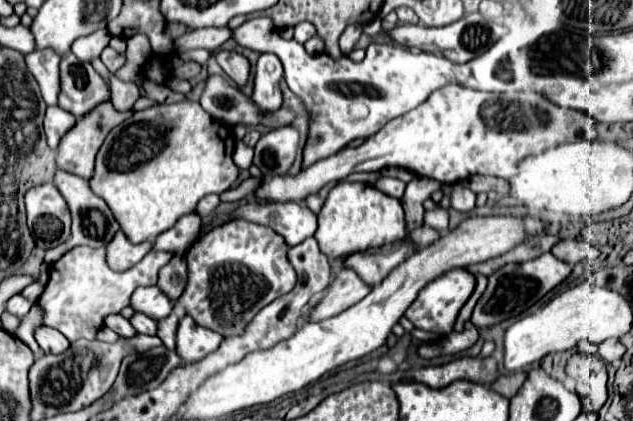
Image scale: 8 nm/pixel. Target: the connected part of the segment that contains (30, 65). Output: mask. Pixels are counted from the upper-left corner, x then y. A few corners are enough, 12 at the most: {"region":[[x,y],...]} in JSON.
{"region":[[51,49],[25,55],[47,105],[57,105],[57,65]]}

